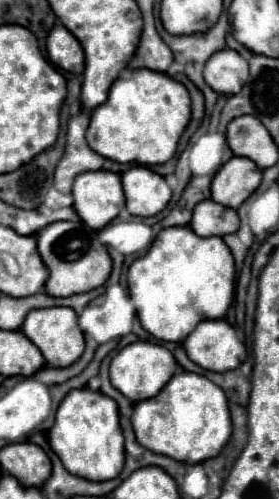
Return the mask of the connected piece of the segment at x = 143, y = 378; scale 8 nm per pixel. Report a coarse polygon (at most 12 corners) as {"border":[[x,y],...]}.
{"border":[[124,346],[110,380],[128,400],[156,396],[176,374],[170,350]]}

